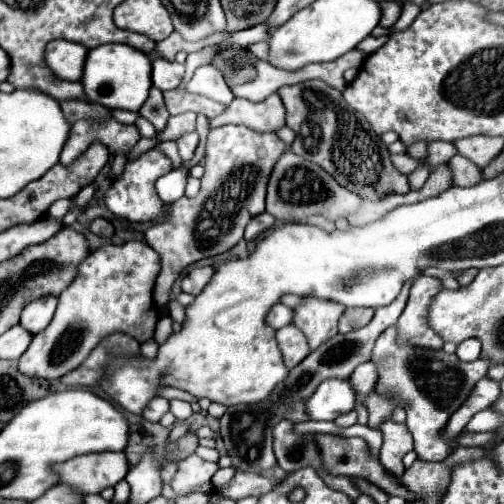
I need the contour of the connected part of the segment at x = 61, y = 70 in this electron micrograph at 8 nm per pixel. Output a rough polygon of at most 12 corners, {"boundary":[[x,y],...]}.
{"boundary":[[53,40],[47,66],[59,80],[81,80],[87,48]]}

